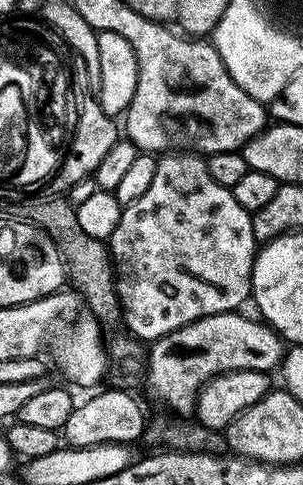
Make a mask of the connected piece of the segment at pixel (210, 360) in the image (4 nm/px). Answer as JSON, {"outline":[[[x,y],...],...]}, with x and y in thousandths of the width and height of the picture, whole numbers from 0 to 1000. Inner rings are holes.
{"outline":[[[776,641],[663,654],[492,713],[475,736],[482,794],[515,825],[538,827],[574,849],[564,854],[637,854],[667,796],[733,769],[795,761],[891,769],[934,751],[934,697],[861,660],[835,662],[805,647]]]}

